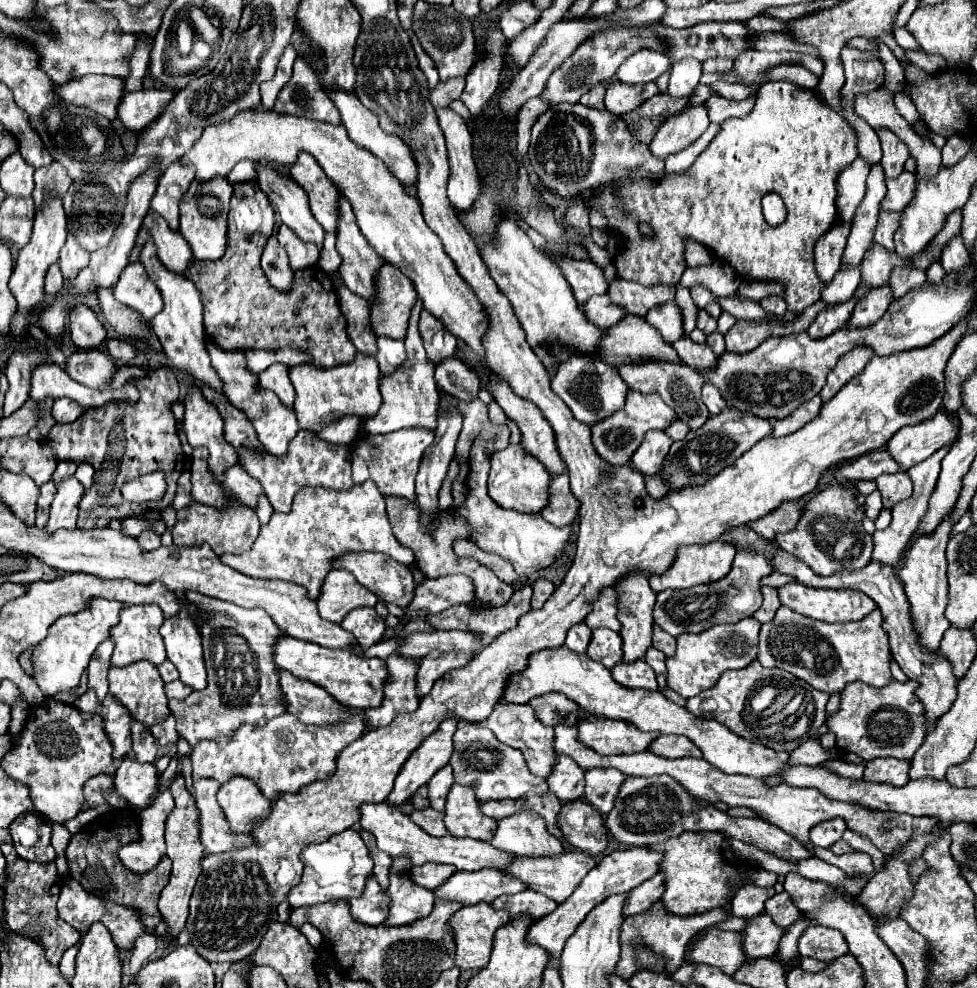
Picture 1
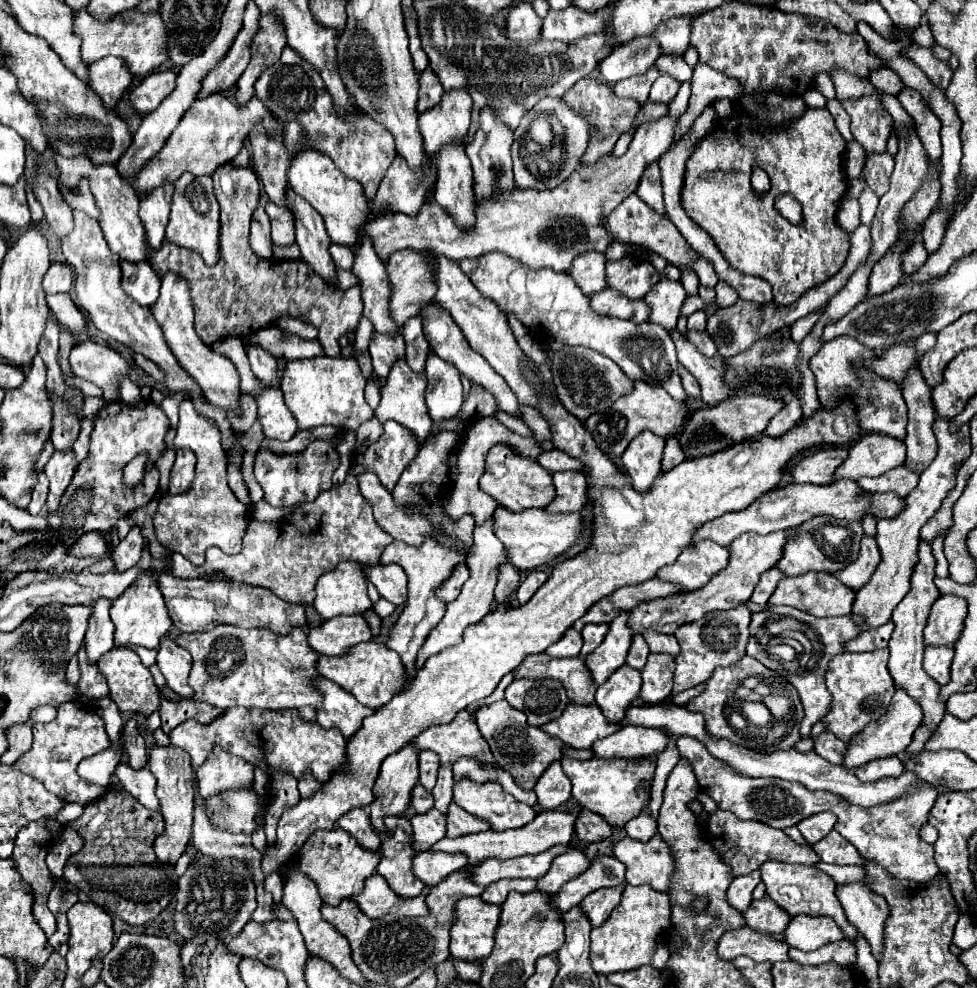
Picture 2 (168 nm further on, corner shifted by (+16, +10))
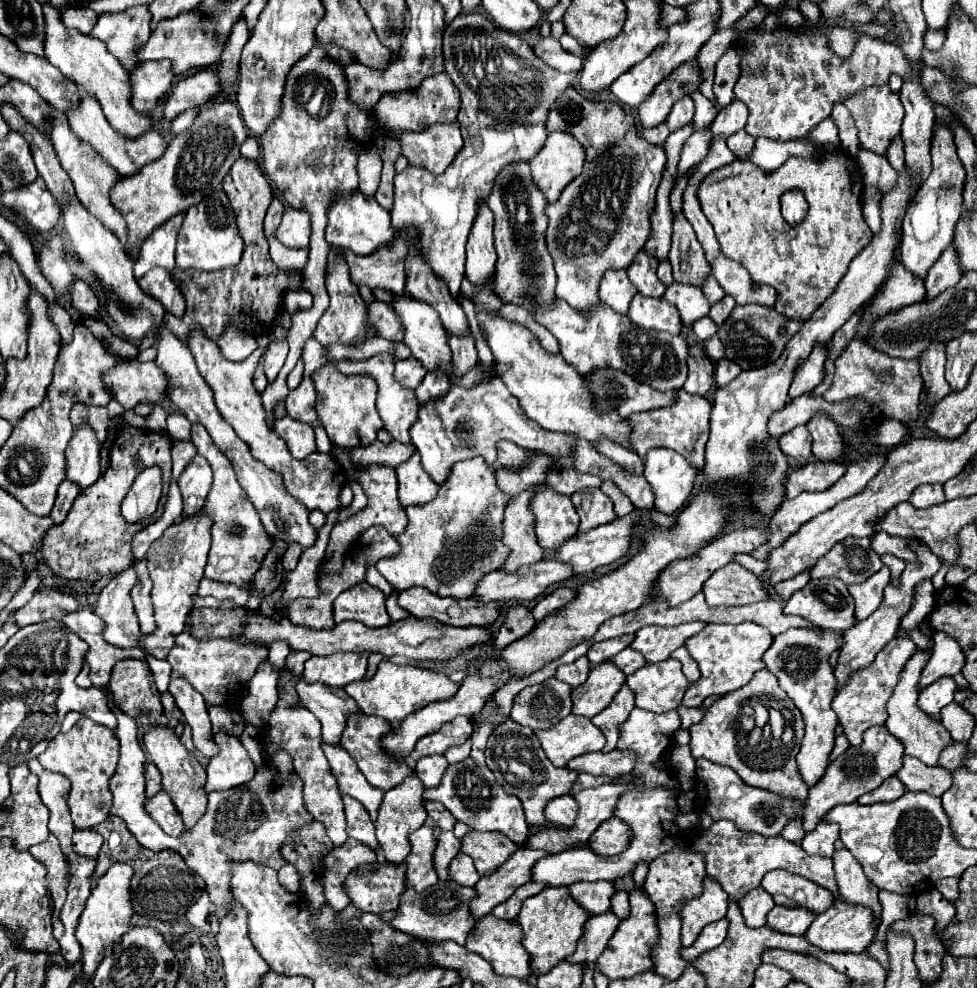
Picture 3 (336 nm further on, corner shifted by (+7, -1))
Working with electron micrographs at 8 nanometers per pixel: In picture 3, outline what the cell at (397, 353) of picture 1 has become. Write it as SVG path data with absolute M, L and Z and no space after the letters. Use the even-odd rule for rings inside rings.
M403 359L403 361L395 361L395 377L397 383L401 383L401 387L407 389L415 389L421 379L425 377L425 367L421 367L421 363L417 363L417 359Z

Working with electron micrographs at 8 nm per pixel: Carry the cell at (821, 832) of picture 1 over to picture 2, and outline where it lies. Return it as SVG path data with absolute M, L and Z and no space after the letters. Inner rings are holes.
M822 812L822 814L814 814L798 822L798 830L802 832L808 844L816 844L834 828L834 824L836 824L836 816L832 812Z

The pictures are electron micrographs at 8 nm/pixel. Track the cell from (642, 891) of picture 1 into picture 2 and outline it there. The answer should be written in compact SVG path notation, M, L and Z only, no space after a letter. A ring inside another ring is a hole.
M620 886L620 888L600 888L580 902L580 908L582 908L584 916L590 920L592 928L598 928L600 924L604 924L604 920L612 912L612 908L620 902L622 888L624 886Z

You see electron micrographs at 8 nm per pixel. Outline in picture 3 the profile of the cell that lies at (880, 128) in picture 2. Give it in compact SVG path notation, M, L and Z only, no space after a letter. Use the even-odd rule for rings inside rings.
M869 87L865 91L859 91L857 95L851 95L843 101L843 105L849 109L857 131L859 131L859 143L863 149L869 149L877 155L885 155L889 143L893 137L899 135L901 119L903 119L903 105L899 101L897 93L891 93L889 87Z

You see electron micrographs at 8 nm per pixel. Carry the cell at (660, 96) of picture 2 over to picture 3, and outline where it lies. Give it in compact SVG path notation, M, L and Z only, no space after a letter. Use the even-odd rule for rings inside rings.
M685 95L681 101L677 101L677 103L671 107L665 123L667 123L669 131L675 131L675 129L683 127L685 123L689 123L691 119L693 119L693 101L691 101L689 95Z

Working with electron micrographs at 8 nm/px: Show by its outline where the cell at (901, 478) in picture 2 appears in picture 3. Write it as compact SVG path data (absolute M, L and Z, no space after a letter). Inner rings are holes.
M939 483L937 485L919 485L913 489L913 493L909 497L909 503L913 507L931 507L931 505L937 505L943 501L945 501L943 487Z

